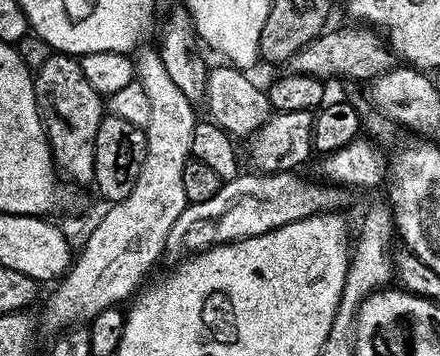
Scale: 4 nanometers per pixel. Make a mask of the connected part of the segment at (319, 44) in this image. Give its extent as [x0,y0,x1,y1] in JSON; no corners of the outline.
[284,29,395,84]

